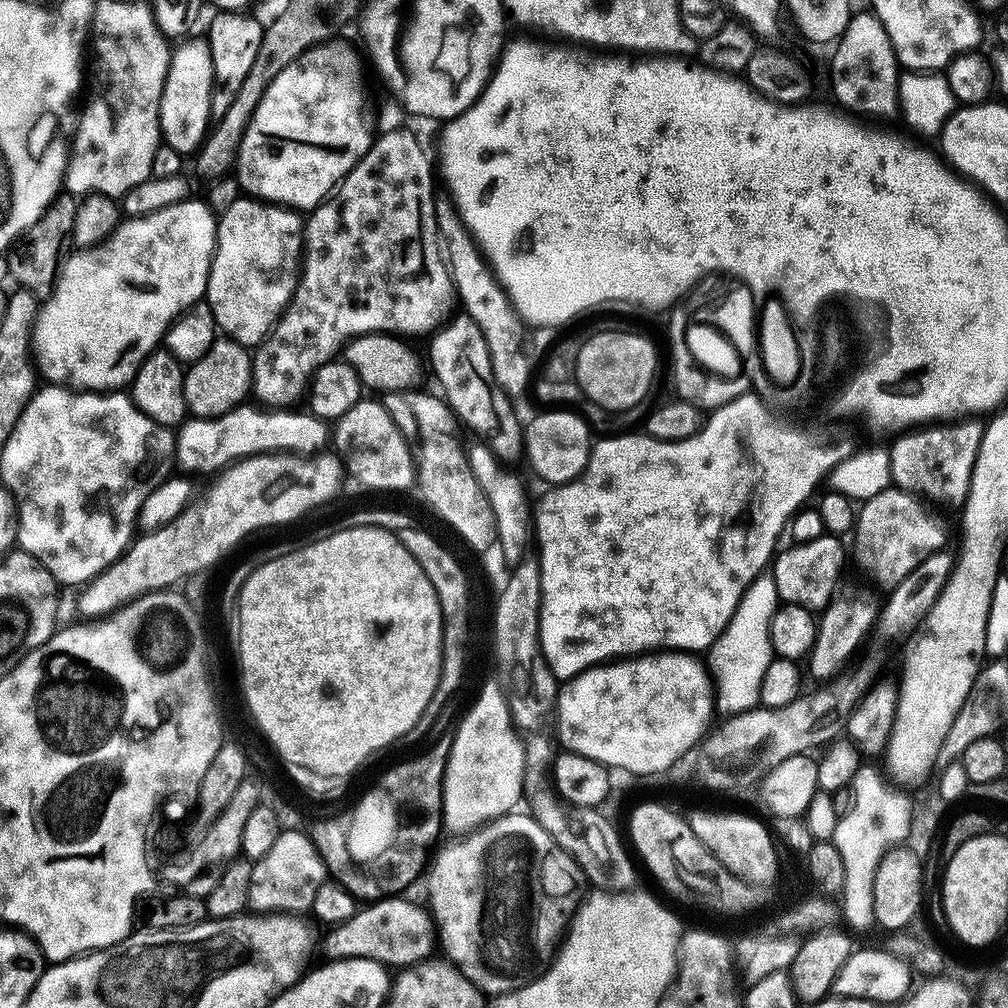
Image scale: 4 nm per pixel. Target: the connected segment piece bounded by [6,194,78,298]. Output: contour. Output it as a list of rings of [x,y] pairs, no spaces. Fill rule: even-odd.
[[[61,194],[52,199],[52,204],[30,226],[25,230],[24,235],[12,245],[7,253],[8,276],[16,279],[21,289],[25,292],[33,292],[38,298],[46,298],[52,293],[52,285],[56,283],[56,278],[62,263],[60,251],[64,248],[64,243],[69,243],[72,231],[74,230],[74,218],[76,217],[77,197],[71,194]]]

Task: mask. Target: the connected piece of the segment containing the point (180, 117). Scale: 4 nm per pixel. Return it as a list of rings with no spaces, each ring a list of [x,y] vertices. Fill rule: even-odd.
[[[207,39],[183,41],[180,49],[172,52],[172,60],[168,64],[166,82],[162,90],[162,102],[160,103],[160,134],[165,145],[173,148],[181,154],[195,153],[203,144],[205,136],[210,131],[210,98],[212,97],[212,55],[208,49]]]

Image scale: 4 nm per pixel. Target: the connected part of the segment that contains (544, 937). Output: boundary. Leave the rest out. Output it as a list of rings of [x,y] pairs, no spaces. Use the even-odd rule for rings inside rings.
[[[513,810],[508,815],[500,816],[496,820],[489,820],[488,823],[484,823],[475,831],[456,838],[453,844],[446,845],[437,856],[435,853],[434,859],[427,869],[426,880],[427,876],[429,904],[427,907],[430,909],[434,928],[438,933],[439,947],[444,947],[445,954],[449,956],[445,957],[475,988],[479,988],[481,992],[492,998],[499,998],[505,992],[514,992],[517,988],[524,988],[530,981],[546,971],[549,964],[552,963],[586,892],[584,871],[576,865],[576,859],[565,848],[558,846],[558,842],[554,842],[554,838],[550,838],[550,834],[541,826],[535,815],[523,816],[520,810]]]

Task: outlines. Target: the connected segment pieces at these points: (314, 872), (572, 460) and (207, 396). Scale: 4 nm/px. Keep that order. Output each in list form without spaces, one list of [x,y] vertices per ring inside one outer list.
[[[281,831],[280,837],[266,850],[261,860],[252,864],[250,874],[250,894],[248,895],[248,908],[256,914],[304,914],[311,909],[314,894],[318,894],[318,886],[326,882],[326,869],[324,859],[318,854],[312,837],[307,831]]]
[[[544,410],[541,416],[527,421],[522,432],[522,448],[528,452],[528,460],[532,468],[545,480],[545,485],[564,484],[580,475],[586,466],[588,455],[592,452],[594,436],[588,433],[588,424],[572,410]]]
[[[218,338],[184,373],[184,397],[189,413],[202,420],[213,420],[241,407],[252,388],[252,356],[245,345],[237,340]]]

